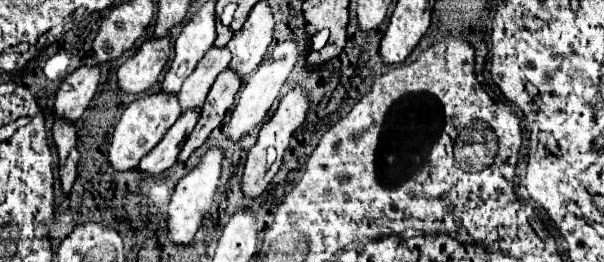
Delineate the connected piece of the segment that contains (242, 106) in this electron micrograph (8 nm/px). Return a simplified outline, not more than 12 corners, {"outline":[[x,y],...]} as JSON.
{"outline":[[294,35],[276,45],[240,89],[228,137],[264,121],[298,61]]}

